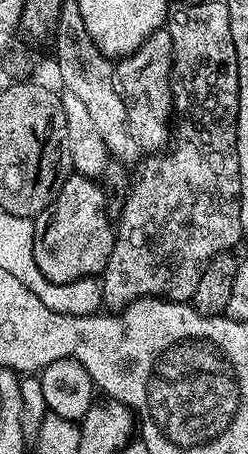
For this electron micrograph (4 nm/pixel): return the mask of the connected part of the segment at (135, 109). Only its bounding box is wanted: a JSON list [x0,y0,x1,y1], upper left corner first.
[114,26,174,154]

